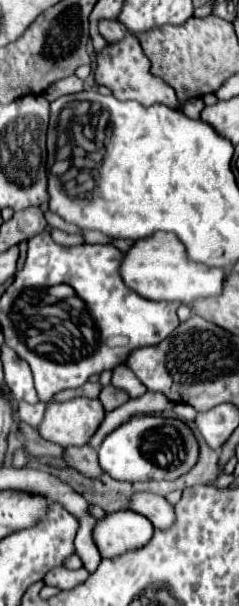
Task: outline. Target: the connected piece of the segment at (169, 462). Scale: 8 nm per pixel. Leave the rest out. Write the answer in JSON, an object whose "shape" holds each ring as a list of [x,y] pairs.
{"shape":[[[134,415],[102,441],[98,449],[100,467],[118,481],[150,481],[150,479],[178,479],[198,459],[198,443],[190,427],[180,419],[158,415]]]}

